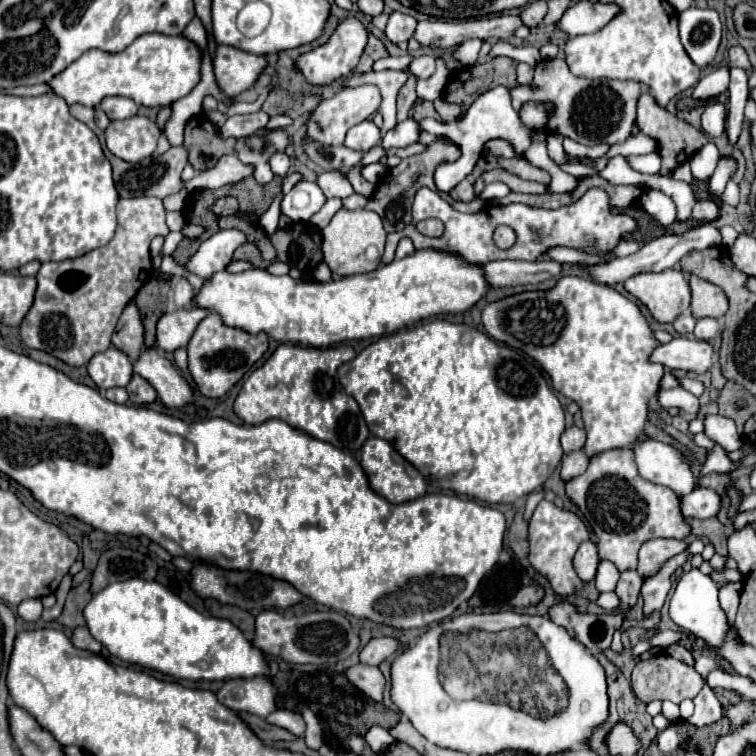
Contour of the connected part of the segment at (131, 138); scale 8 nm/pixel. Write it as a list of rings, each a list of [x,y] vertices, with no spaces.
[[[146,116],[116,120],[110,122],[110,126],[106,128],[108,150],[126,162],[140,162],[152,156],[158,138],[160,138],[160,128]]]

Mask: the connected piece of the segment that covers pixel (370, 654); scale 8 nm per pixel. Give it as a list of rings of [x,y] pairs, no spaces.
[[[372,638],[362,650],[360,650],[360,662],[378,666],[382,660],[394,654],[398,648],[398,642],[394,638]]]

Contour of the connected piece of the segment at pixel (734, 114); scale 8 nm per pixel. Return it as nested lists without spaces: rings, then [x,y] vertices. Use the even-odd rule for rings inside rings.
[[[730,68],[730,120],[728,120],[728,140],[730,144],[736,142],[740,130],[742,130],[742,120],[744,120],[744,106],[748,100],[748,72],[742,68]]]

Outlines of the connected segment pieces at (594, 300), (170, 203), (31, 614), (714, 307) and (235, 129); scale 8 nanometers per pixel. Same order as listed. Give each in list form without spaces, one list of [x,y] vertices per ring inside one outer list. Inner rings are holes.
[[[562,276],[556,288],[552,288],[550,292],[522,292],[500,302],[488,304],[482,312],[482,322],[486,332],[494,340],[522,350],[536,362],[540,362],[540,366],[550,374],[552,386],[580,406],[588,436],[584,446],[588,456],[610,448],[634,448],[636,464],[642,478],[654,484],[668,486],[678,496],[686,496],[696,488],[696,478],[692,474],[690,460],[676,446],[658,440],[636,442],[638,434],[644,430],[648,400],[660,390],[664,366],[652,364],[648,360],[650,352],[658,346],[658,342],[652,338],[652,330],[634,302],[618,294],[614,288],[598,284],[590,278]]]
[[[180,190],[176,194],[170,194],[164,198],[164,208],[166,210],[182,210],[184,208],[184,200],[186,200],[186,190]]]
[[[34,598],[34,600],[24,600],[24,602],[20,604],[20,612],[28,612],[28,622],[40,620],[42,610],[44,610],[44,606],[42,606],[42,602],[40,602],[38,598]]]
[[[690,276],[690,290],[692,290],[690,308],[694,318],[704,318],[704,316],[720,318],[726,314],[728,300],[718,286],[704,282],[698,276]]]
[[[254,112],[254,114],[236,114],[230,116],[224,126],[220,126],[220,138],[247,138],[250,134],[254,134],[256,130],[264,128],[268,124],[270,116],[266,112]]]

